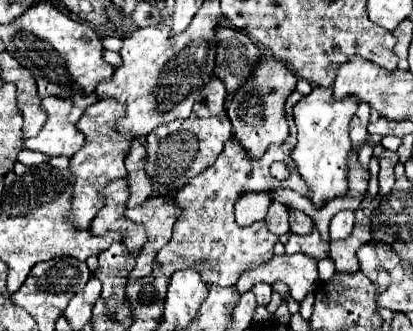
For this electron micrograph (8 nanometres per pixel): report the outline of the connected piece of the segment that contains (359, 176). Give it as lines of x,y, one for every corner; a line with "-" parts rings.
350,151
350,157
348,157
348,193
346,193
346,197
366,195
368,193
368,181
370,181
368,169
364,169
360,165
358,153

